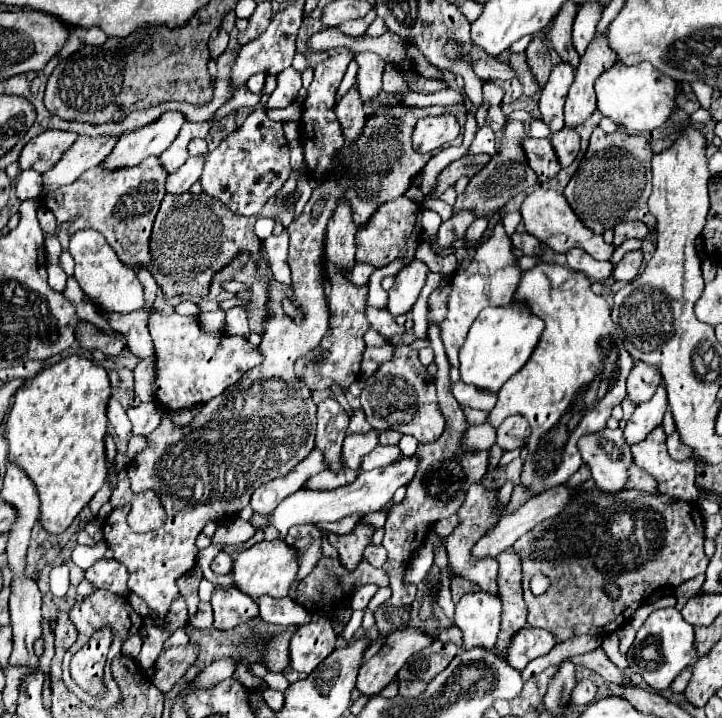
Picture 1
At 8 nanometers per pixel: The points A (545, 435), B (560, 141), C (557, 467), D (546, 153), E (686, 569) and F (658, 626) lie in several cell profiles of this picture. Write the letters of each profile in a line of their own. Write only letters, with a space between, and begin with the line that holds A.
A C
B
D
E
F

